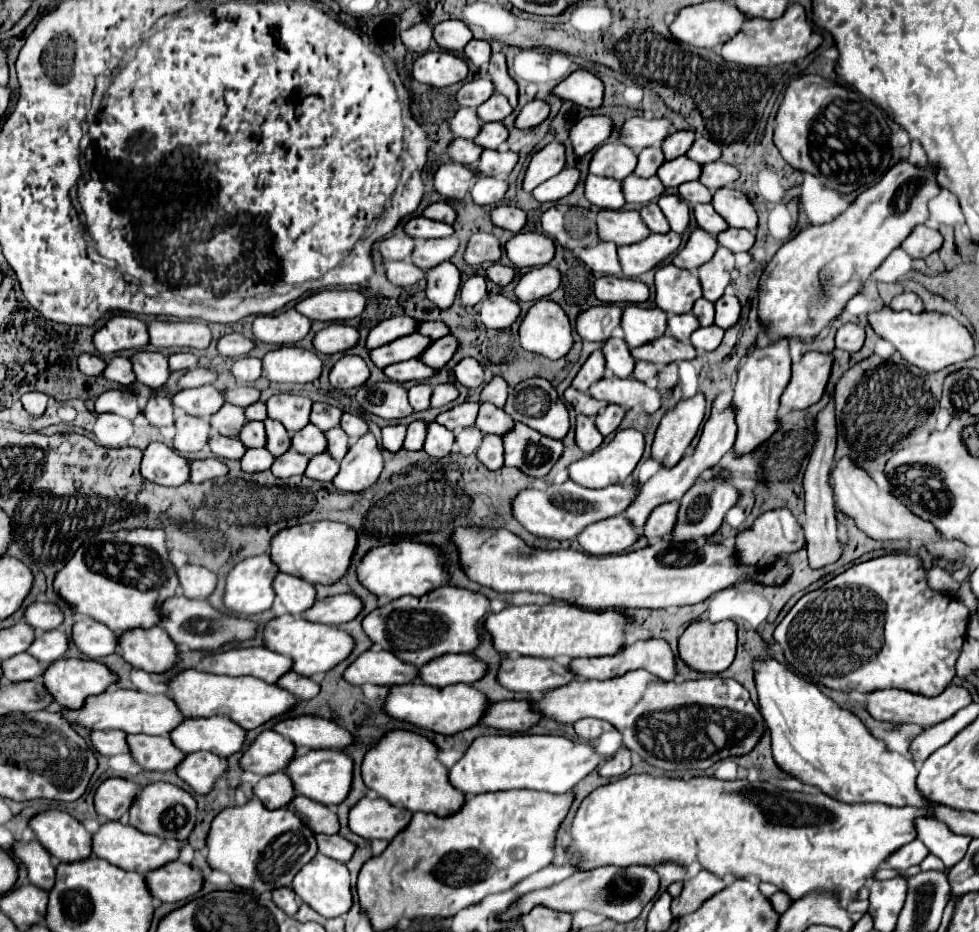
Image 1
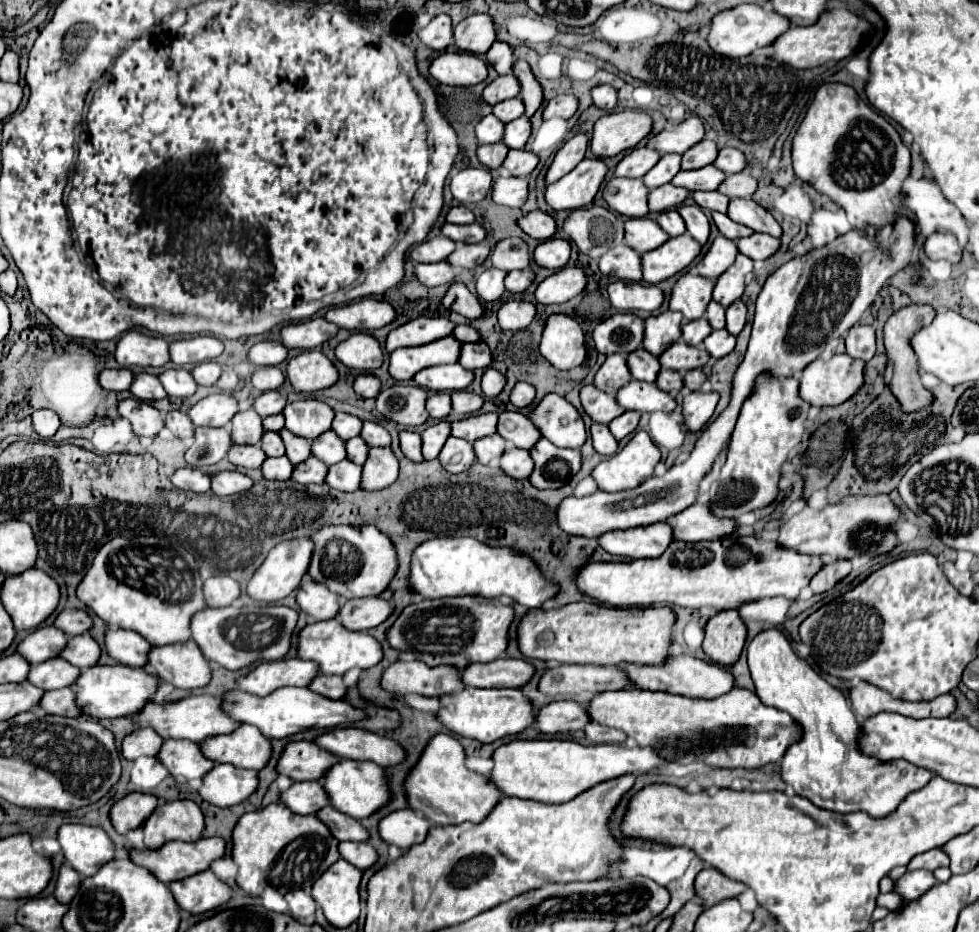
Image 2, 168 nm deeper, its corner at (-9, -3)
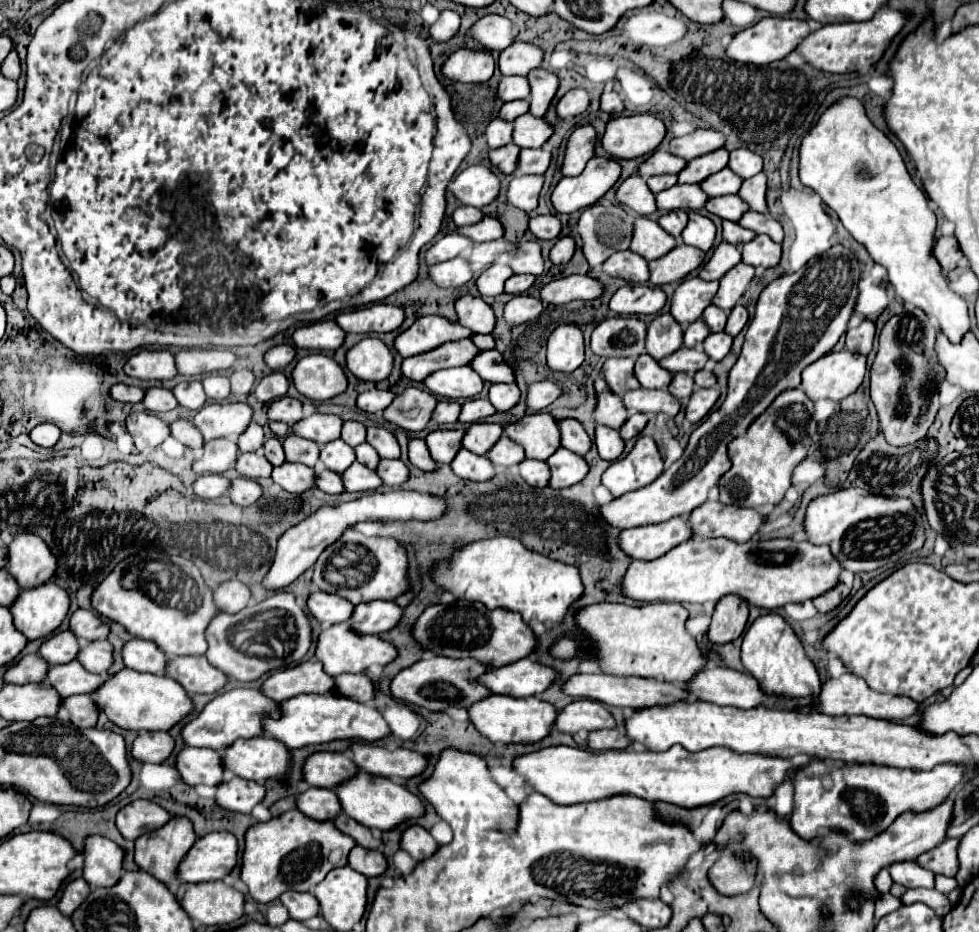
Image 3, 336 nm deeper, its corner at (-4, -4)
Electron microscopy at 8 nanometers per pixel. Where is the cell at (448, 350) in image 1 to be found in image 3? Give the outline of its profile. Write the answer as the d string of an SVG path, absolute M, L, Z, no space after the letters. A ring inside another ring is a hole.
M485 350L481 352L481 356L477 356L477 360L473 360L471 368L485 380L491 384L509 384L515 382L515 372L513 368L503 360L501 352L497 350Z

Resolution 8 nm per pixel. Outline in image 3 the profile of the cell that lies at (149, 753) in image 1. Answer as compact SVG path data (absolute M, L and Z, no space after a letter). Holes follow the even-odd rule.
M183 748L177 756L177 770L189 786L219 786L223 782L223 760L207 748Z

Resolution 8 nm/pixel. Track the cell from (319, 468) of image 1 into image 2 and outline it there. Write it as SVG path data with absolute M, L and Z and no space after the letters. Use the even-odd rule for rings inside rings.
M344 459L344 461L328 467L324 483L338 491L356 491L356 489L360 489L360 473L362 473L360 465Z

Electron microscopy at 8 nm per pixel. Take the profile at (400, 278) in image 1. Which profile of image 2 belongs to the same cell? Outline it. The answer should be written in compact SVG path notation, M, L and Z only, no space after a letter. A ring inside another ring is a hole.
M430 263L430 265L416 265L416 279L426 287L438 287L444 283L452 283L454 269L446 263Z

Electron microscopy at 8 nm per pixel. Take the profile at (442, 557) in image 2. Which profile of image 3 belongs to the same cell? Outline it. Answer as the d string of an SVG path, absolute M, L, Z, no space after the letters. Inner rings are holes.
M505 536L473 542L455 552L453 560L433 568L433 580L455 598L477 600L491 610L507 608L519 612L525 622L535 618L539 622L563 624L565 614L583 594L577 566L531 552L519 540Z

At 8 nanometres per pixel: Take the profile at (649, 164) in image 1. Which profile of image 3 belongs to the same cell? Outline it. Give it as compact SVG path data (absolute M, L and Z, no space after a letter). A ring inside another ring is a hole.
M673 174L651 176L651 178L647 180L647 184L649 184L651 192L653 192L653 194L657 194L657 192L663 192L665 188L671 188L671 186L675 186L675 184L677 184L677 176L673 176Z

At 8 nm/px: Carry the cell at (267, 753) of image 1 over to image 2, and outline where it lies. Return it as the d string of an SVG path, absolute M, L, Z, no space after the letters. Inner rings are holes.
M290 741L276 763L276 773L292 781L316 781L336 761L336 755L320 749L312 741Z

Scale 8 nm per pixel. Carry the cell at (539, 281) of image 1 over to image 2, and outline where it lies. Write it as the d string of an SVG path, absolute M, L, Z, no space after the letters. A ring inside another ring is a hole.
M562 267L560 271L546 277L536 287L536 301L544 305L566 303L576 297L586 285L586 275L580 267Z

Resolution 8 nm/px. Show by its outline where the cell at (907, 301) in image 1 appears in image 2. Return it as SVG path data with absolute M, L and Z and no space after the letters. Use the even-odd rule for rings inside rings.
M906 305L902 309L898 309L884 325L884 345L886 345L886 351L888 351L888 359L894 363L894 375L892 375L892 381L888 383L892 393L898 397L900 405L904 411L916 411L920 407L926 407L932 403L932 393L924 389L920 377L918 377L918 365L916 365L916 359L914 359L914 351L910 347L910 335L924 327L926 323L930 323L934 319L934 309L930 305Z

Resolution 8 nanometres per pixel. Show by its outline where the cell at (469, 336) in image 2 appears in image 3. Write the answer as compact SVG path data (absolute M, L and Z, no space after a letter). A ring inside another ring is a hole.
M475 334L471 336L471 340L477 344L477 348L481 350L493 350L495 348L495 338L491 334Z

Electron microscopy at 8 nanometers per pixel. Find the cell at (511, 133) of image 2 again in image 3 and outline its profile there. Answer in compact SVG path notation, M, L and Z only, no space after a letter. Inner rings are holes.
M533 114L519 116L515 120L513 142L519 148L541 148L553 134L553 126L545 118L535 118Z

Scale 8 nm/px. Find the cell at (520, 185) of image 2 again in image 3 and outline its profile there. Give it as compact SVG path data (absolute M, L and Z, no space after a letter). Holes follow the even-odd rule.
M523 174L523 176L515 176L509 184L509 190L507 190L509 202L525 212L533 212L539 206L539 194L541 194L544 182L543 175Z

